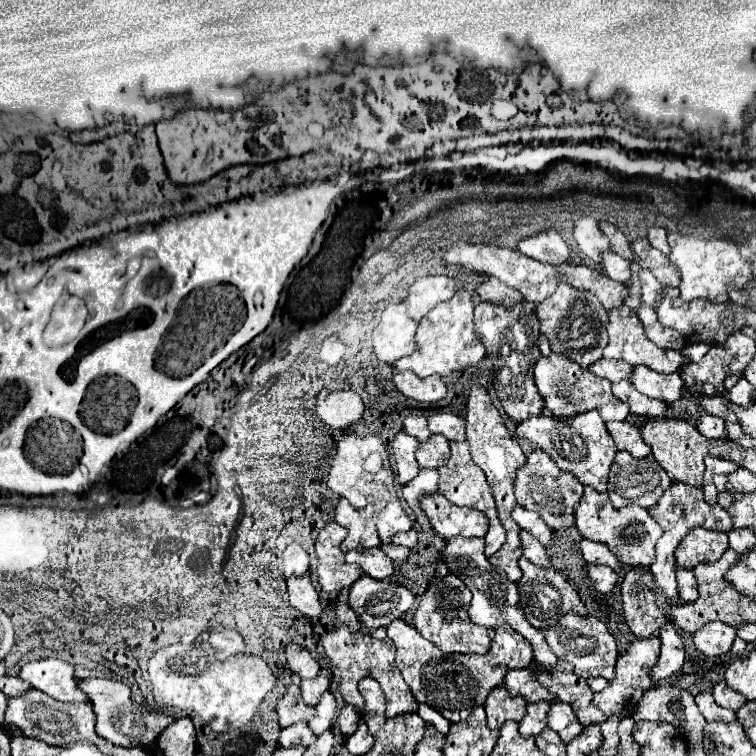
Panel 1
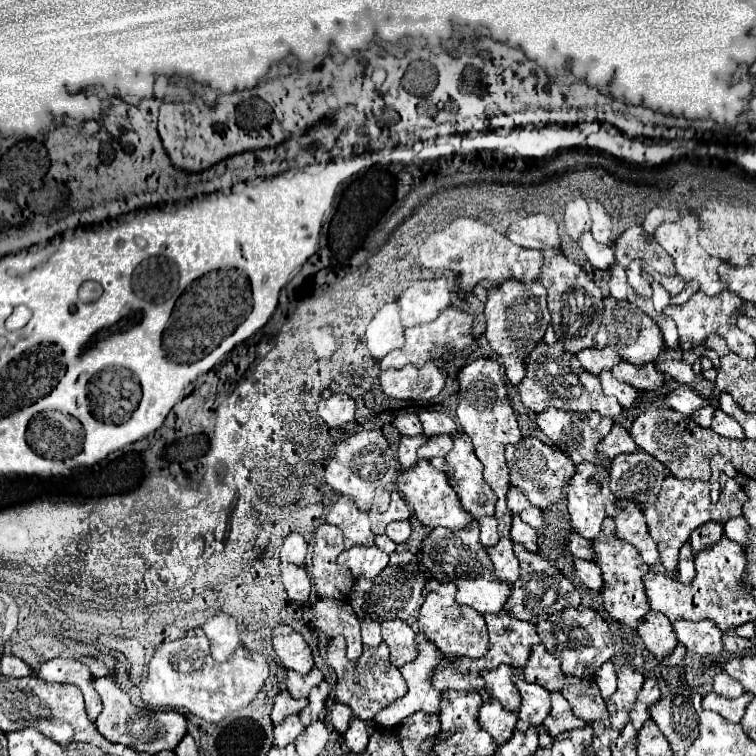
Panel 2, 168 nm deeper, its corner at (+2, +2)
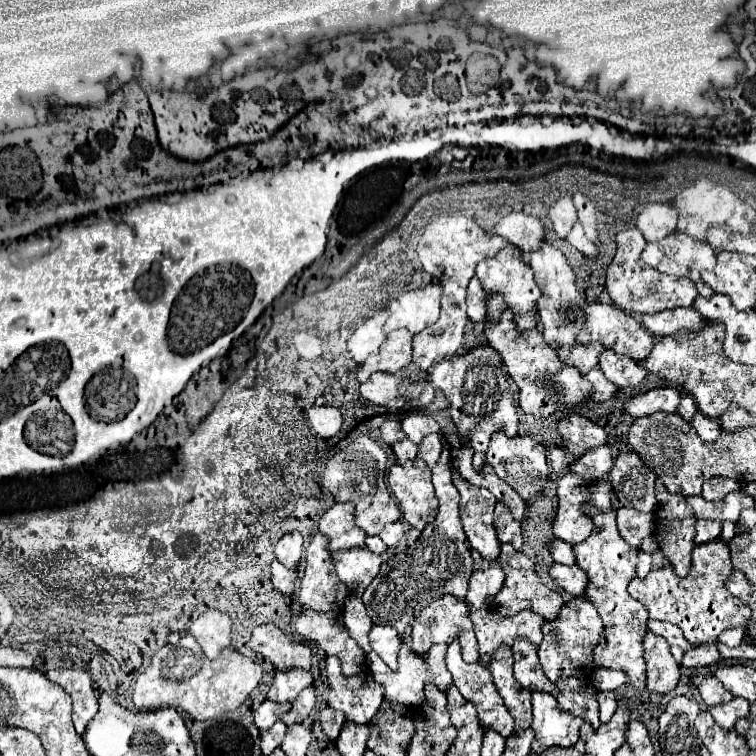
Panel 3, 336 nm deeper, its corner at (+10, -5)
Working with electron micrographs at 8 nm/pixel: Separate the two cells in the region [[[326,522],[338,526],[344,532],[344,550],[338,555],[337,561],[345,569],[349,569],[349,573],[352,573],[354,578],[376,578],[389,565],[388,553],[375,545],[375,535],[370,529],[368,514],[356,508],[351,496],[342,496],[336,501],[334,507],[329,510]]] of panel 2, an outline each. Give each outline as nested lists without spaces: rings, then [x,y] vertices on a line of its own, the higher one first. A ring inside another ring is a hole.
[[[342,496],[329,510],[326,522],[338,526],[344,532],[344,549],[352,546],[375,545],[375,535],[370,529],[366,512],[360,512],[351,496]]]
[[[352,546],[338,555],[338,563],[349,569],[354,578],[376,578],[389,565],[389,556],[384,550],[372,546]]]

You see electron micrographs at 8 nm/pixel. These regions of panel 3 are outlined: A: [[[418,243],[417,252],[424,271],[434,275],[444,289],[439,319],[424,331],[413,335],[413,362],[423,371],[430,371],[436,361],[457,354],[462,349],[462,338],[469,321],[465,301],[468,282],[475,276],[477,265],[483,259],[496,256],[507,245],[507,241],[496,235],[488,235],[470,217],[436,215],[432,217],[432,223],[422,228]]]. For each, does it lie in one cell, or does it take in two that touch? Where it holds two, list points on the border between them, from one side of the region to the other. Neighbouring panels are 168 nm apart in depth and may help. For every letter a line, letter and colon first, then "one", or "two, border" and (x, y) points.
A: one

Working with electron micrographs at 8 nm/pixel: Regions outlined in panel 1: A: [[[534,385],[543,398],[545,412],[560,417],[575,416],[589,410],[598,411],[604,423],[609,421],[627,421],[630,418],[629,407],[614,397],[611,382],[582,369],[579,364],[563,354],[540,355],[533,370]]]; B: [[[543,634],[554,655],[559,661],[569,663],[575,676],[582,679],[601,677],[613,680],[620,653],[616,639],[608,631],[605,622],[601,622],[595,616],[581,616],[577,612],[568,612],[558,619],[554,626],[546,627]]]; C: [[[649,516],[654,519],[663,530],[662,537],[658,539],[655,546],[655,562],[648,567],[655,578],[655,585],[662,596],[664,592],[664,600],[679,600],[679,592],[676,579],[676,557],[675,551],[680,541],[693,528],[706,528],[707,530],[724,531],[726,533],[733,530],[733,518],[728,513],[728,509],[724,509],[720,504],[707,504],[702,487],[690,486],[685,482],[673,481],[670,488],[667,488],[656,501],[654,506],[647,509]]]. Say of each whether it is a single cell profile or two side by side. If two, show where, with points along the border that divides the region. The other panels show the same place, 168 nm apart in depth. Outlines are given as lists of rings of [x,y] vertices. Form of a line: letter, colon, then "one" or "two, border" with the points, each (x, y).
A: one
B: one
C: one

